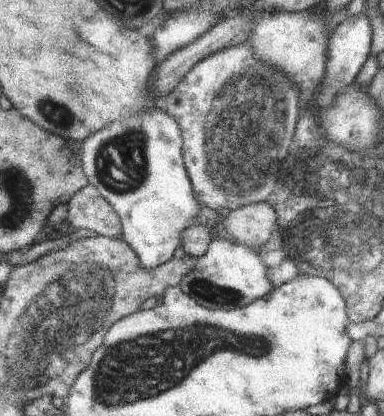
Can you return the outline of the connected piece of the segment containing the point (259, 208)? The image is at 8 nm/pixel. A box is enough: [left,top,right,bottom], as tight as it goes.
[219,202,274,253]

